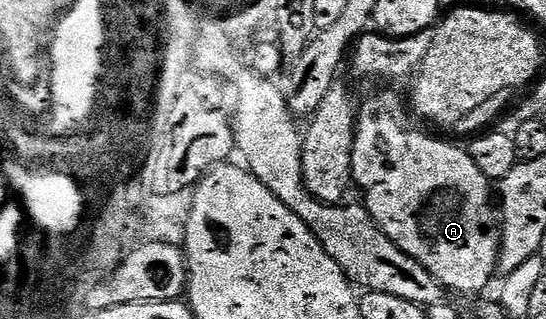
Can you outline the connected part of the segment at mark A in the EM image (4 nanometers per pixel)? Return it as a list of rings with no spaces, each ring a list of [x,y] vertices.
[[[375,93],[368,99],[364,105],[360,104],[357,109],[357,120],[355,122],[355,142],[353,143],[353,155],[351,156],[351,180],[361,192],[367,196],[365,207],[371,213],[371,218],[375,220],[381,227],[381,231],[385,231],[385,235],[389,235],[391,241],[397,243],[397,247],[401,247],[401,251],[405,251],[405,255],[409,255],[413,259],[417,259],[417,263],[421,263],[421,267],[425,267],[429,272],[437,278],[444,288],[451,289],[455,293],[479,293],[491,281],[491,276],[496,276],[499,268],[499,251],[501,248],[501,221],[497,216],[497,209],[491,206],[491,193],[493,197],[493,185],[488,181],[485,175],[481,175],[481,167],[477,167],[477,163],[473,163],[470,152],[466,148],[458,149],[455,145],[450,145],[447,141],[438,141],[435,137],[430,137],[427,133],[422,133],[419,129],[411,126],[411,121],[407,118],[408,106],[395,93]]]

